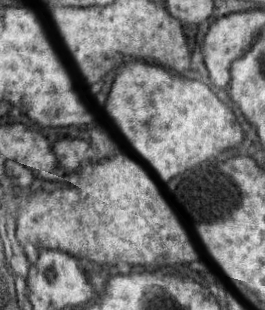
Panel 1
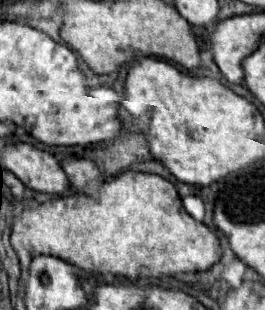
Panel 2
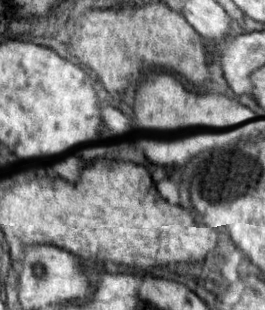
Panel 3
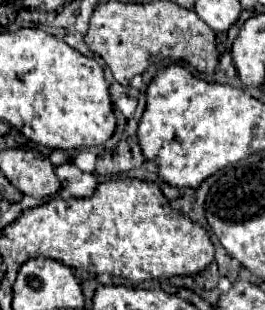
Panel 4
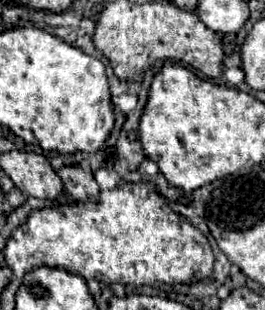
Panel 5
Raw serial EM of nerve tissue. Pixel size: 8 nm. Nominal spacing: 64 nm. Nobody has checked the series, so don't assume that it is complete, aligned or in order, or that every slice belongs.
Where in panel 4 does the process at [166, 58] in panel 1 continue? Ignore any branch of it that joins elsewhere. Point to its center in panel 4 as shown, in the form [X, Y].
[130, 37]

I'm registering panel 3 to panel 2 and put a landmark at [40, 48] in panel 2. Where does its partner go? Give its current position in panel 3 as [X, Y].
[45, 65]

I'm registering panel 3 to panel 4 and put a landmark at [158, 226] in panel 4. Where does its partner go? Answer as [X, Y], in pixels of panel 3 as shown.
[147, 214]

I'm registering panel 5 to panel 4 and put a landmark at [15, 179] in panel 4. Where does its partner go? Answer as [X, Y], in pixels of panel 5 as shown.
[15, 178]

